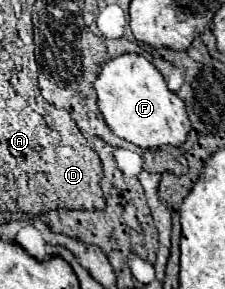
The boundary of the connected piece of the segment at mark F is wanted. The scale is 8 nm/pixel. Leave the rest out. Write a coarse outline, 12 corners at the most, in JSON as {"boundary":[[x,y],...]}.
{"boundary":[[142,56],[94,82],[108,128],[142,150],[180,148],[184,102]]}

